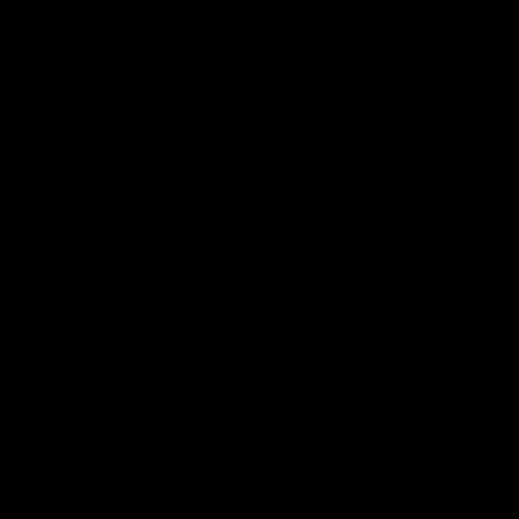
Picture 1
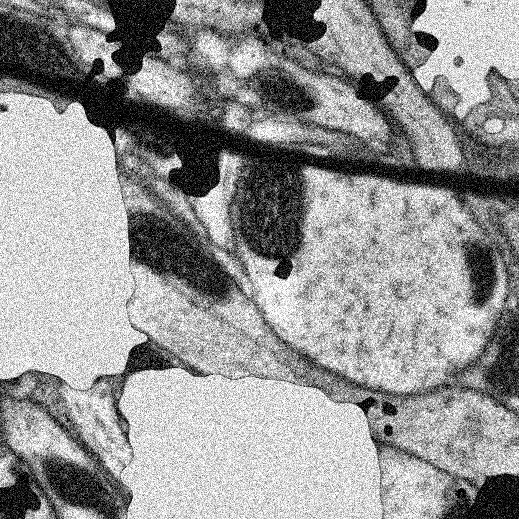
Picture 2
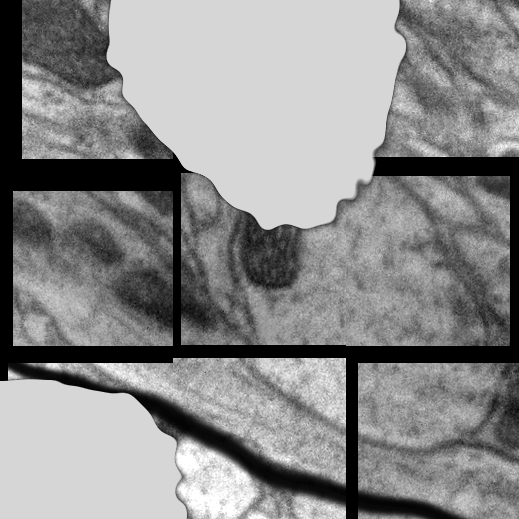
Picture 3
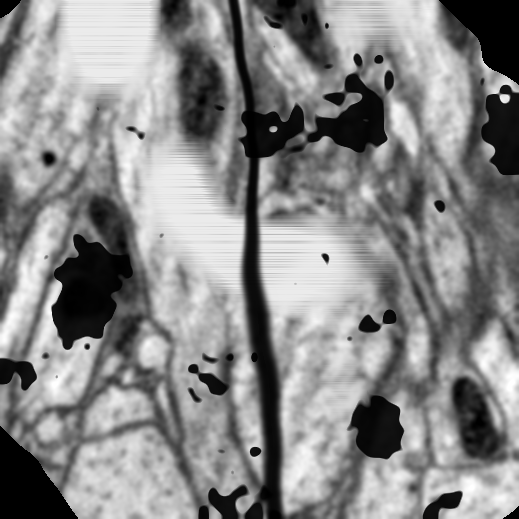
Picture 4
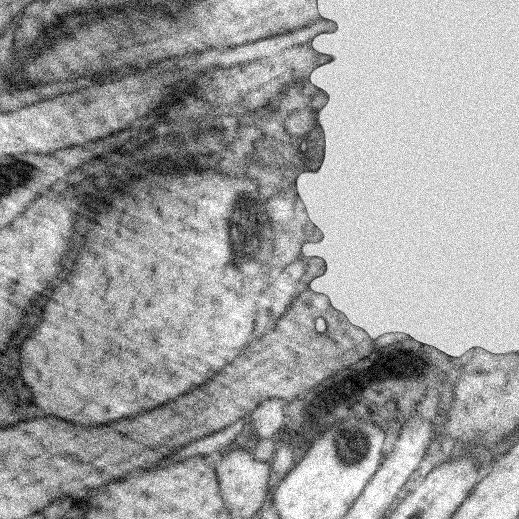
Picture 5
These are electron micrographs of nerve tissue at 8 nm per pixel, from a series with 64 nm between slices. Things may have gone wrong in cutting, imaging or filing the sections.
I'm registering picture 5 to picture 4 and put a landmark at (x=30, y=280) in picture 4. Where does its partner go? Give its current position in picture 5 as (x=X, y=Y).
(x=398, y=466)

